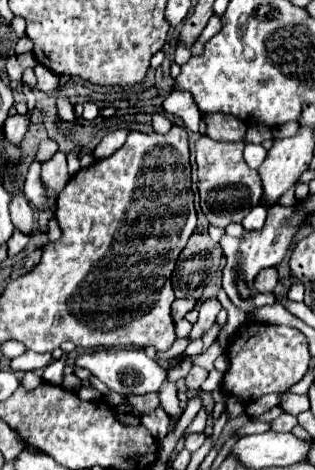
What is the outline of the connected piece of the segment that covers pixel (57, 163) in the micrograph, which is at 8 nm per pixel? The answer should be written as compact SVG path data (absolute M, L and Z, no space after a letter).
M58 151L48 165L42 165L42 181L48 189L52 189L52 193L60 193L62 187L68 183L68 169L66 169L66 155L62 151Z

